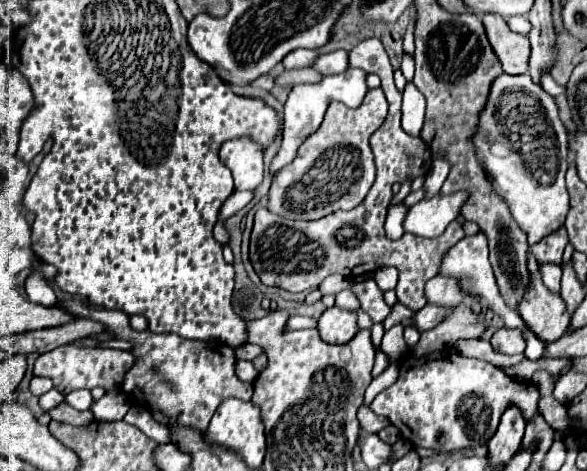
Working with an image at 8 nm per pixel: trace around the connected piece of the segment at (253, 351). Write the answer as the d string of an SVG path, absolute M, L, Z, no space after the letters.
M245 345L245 347L235 349L235 357L237 359L247 359L247 361L253 361L261 353L263 353L263 347L259 347L259 345Z

